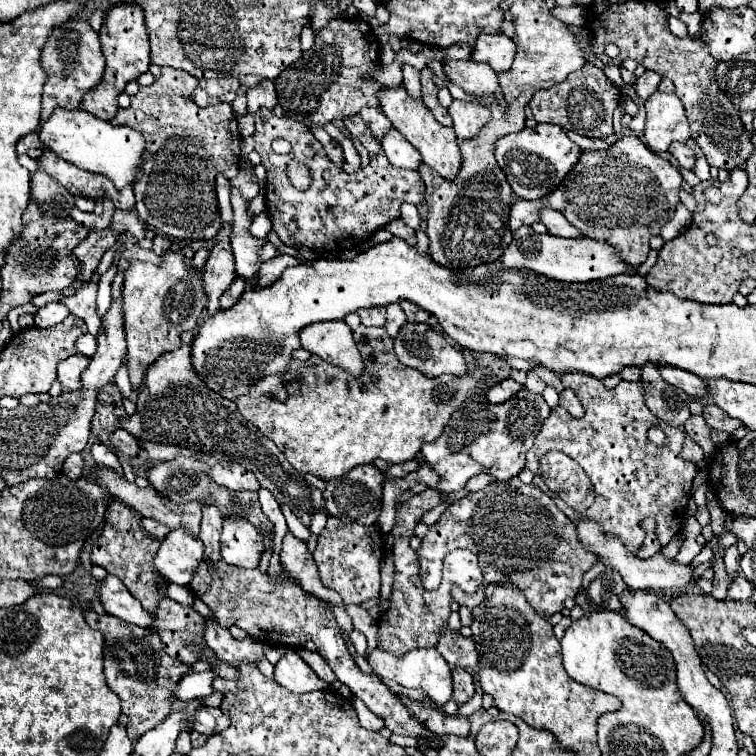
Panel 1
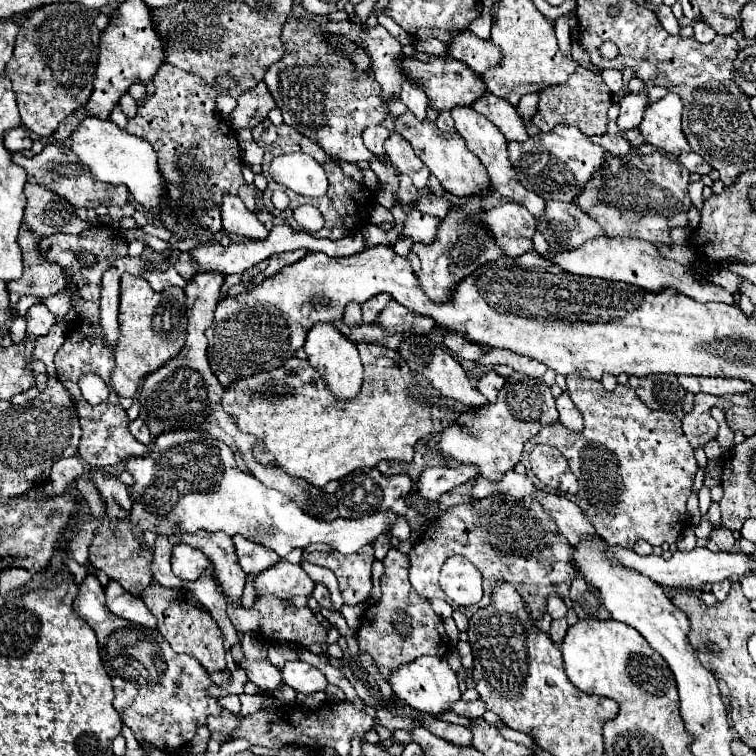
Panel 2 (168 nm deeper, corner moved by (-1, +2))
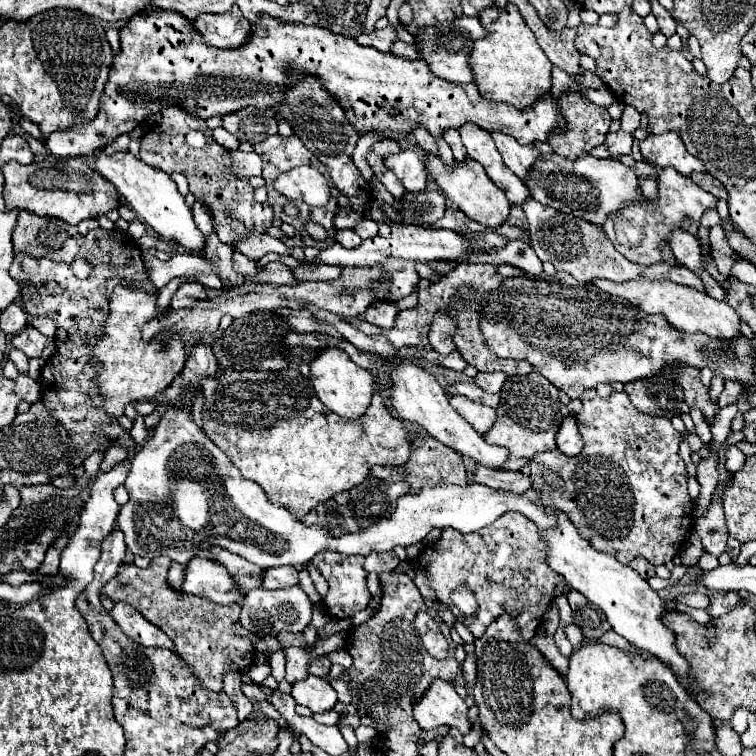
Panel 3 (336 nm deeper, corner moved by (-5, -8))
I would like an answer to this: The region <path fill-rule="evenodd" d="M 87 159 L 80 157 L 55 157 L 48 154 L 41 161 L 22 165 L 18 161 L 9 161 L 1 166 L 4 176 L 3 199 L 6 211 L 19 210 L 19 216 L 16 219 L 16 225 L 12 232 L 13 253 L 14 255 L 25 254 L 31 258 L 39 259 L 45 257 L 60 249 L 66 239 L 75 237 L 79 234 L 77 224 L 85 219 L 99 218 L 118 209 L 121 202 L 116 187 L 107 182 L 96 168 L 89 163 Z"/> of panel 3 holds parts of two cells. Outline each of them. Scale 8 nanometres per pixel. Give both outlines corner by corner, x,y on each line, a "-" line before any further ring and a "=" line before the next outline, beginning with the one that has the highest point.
48,154
41,161
28,165
22,165
18,161
7,162
1,166
4,176
3,199
6,211
29,211
39,217
59,219
60,222
65,222
68,226
77,226
85,219
99,218
100,215
107,214
112,209
118,209
121,198
118,196
116,187
107,182
91,163
87,165
85,161
87,159
82,156
55,157
53,154
=
21,211
12,232
13,253
39,259
60,249
66,239
78,234
77,226

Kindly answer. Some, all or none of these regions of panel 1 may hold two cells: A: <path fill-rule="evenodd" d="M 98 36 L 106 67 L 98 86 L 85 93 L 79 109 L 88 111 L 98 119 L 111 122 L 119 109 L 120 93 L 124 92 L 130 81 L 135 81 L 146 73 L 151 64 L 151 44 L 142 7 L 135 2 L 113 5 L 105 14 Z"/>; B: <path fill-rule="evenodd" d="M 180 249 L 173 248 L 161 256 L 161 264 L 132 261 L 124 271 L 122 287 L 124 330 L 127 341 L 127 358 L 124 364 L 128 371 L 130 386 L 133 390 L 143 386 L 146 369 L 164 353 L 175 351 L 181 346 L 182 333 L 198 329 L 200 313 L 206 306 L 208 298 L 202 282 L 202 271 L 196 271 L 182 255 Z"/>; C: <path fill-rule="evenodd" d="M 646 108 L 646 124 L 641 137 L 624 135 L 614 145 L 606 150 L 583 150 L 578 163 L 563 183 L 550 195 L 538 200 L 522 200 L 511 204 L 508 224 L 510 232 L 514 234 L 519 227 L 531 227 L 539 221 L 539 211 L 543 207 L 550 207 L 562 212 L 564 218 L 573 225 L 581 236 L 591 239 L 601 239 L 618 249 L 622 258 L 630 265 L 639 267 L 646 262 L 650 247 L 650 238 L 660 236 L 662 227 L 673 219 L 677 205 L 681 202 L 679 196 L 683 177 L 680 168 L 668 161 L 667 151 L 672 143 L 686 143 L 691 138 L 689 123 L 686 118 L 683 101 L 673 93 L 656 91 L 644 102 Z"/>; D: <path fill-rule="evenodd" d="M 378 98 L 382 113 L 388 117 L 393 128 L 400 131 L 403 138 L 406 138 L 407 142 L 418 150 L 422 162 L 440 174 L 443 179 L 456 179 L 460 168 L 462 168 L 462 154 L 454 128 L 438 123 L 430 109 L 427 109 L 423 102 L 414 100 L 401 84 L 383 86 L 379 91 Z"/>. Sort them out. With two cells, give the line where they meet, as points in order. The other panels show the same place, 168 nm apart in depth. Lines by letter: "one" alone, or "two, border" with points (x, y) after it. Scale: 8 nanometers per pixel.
A: one
B: one
C: two, border (641, 136), (643, 141), (652, 150), (666, 155)
D: one

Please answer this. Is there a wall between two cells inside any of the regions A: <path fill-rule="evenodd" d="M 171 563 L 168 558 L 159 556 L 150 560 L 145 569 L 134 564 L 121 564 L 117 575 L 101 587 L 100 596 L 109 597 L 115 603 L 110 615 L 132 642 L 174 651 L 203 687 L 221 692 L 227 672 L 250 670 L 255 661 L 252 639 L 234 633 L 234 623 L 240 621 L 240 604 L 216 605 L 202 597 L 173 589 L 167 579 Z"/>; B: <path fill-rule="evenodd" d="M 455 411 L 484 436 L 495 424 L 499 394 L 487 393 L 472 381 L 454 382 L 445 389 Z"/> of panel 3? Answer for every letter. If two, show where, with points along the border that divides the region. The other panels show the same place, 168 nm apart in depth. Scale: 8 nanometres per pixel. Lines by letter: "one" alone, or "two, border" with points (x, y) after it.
A: two, border (115, 604), (121, 601), (133, 606), (171, 639), (174, 650)
B: two, border (449, 396), (461, 394), (475, 402), (487, 404), (495, 409)

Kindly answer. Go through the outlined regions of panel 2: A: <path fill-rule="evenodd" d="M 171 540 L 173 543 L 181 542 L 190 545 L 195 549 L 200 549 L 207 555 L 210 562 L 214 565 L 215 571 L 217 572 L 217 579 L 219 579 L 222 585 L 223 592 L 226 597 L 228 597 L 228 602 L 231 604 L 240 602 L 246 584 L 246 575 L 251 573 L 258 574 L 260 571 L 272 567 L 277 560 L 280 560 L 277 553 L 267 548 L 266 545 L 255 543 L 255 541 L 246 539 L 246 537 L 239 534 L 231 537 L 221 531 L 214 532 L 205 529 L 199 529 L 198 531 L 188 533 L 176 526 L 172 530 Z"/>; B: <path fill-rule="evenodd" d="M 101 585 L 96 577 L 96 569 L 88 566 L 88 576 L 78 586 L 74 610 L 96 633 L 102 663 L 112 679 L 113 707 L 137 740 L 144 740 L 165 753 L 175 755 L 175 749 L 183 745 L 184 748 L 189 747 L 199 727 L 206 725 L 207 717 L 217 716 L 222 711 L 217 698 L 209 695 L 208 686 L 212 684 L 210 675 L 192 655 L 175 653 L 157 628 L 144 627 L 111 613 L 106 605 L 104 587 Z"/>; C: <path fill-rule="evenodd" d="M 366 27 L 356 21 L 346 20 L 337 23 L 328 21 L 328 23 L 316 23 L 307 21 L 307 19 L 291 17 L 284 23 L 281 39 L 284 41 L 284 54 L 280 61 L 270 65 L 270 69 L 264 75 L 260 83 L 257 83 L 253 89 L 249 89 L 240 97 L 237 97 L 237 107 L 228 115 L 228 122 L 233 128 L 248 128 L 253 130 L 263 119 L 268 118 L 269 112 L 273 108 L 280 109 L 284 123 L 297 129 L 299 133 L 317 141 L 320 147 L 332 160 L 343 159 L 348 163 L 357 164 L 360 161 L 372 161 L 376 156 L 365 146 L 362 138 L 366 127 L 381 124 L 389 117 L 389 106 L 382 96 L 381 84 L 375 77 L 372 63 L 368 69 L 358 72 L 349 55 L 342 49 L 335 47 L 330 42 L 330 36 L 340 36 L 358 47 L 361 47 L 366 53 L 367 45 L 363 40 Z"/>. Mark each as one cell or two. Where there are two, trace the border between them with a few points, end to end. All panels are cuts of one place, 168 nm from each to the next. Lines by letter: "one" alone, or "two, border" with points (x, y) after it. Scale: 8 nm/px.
A: two, border (232, 537), (231, 540), (237, 557), (237, 563), (246, 574)
B: one
C: two, border (263, 80), (270, 94), (276, 107)

